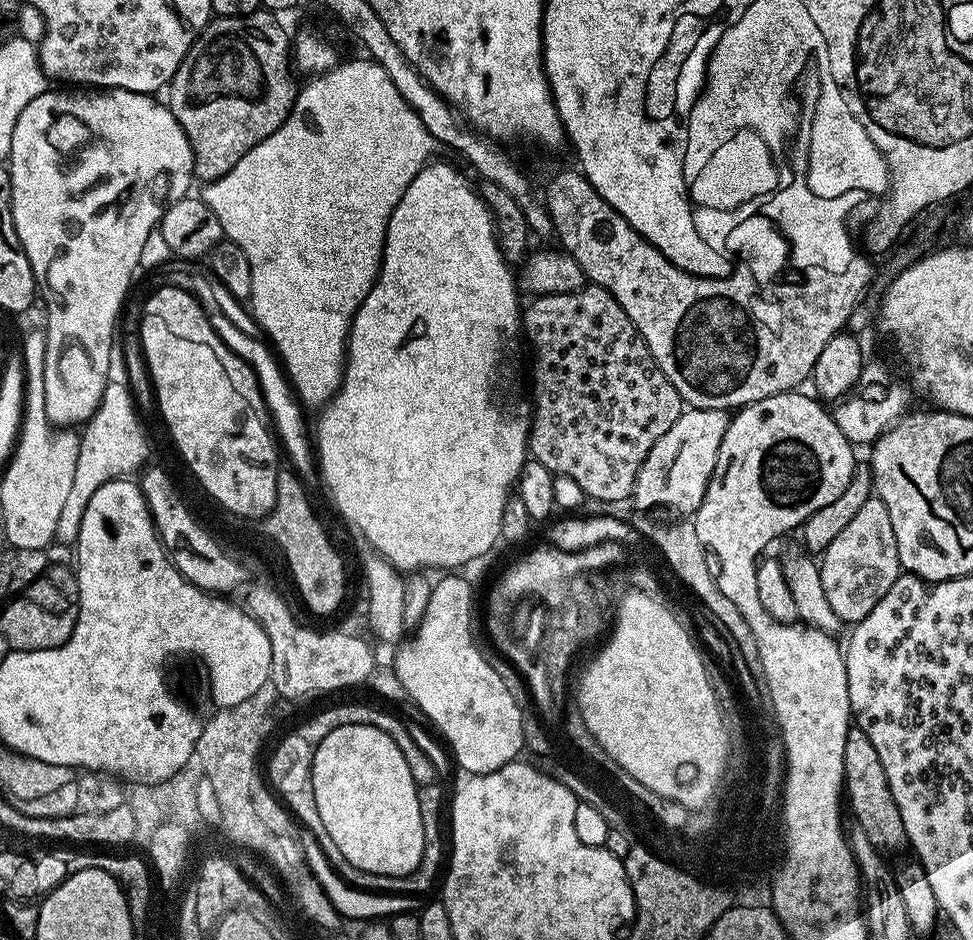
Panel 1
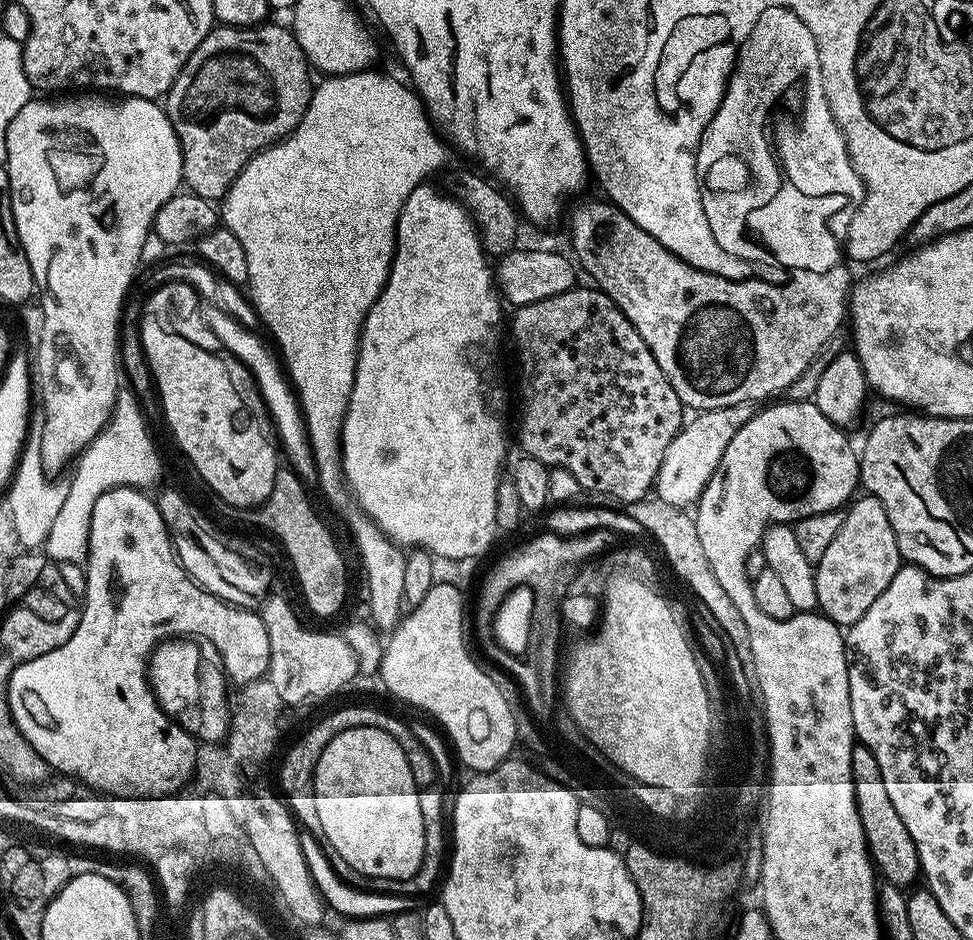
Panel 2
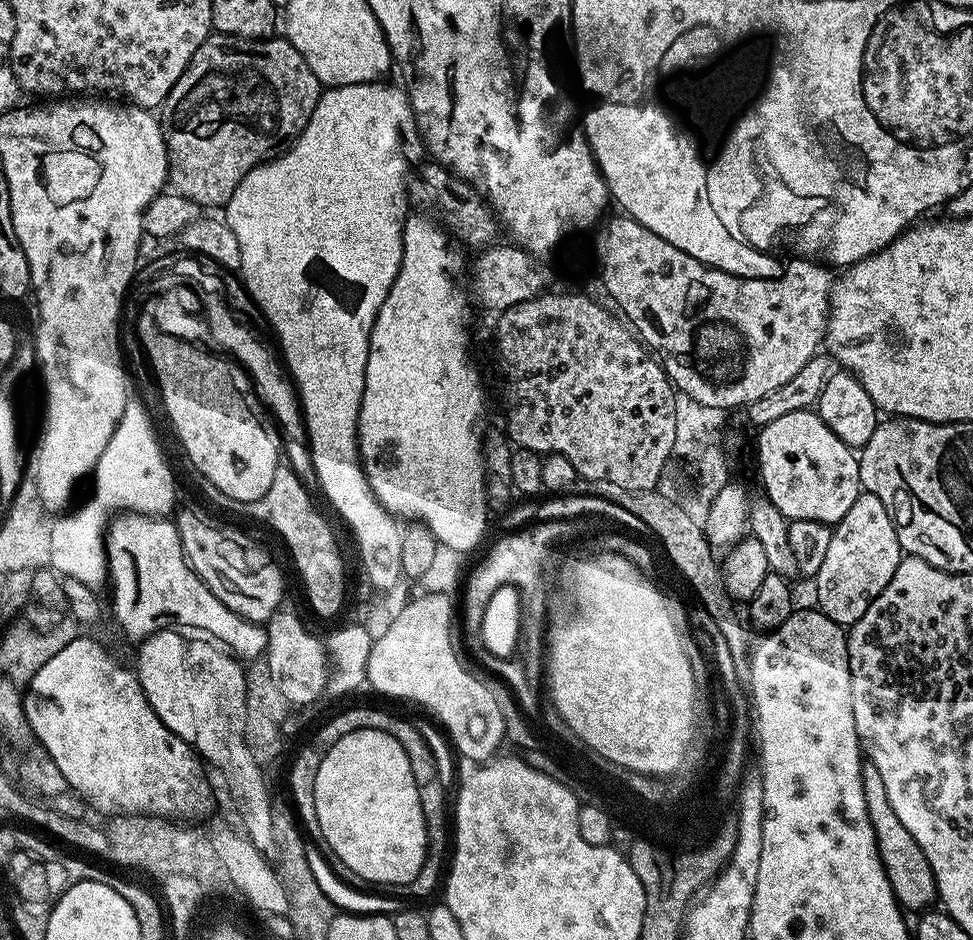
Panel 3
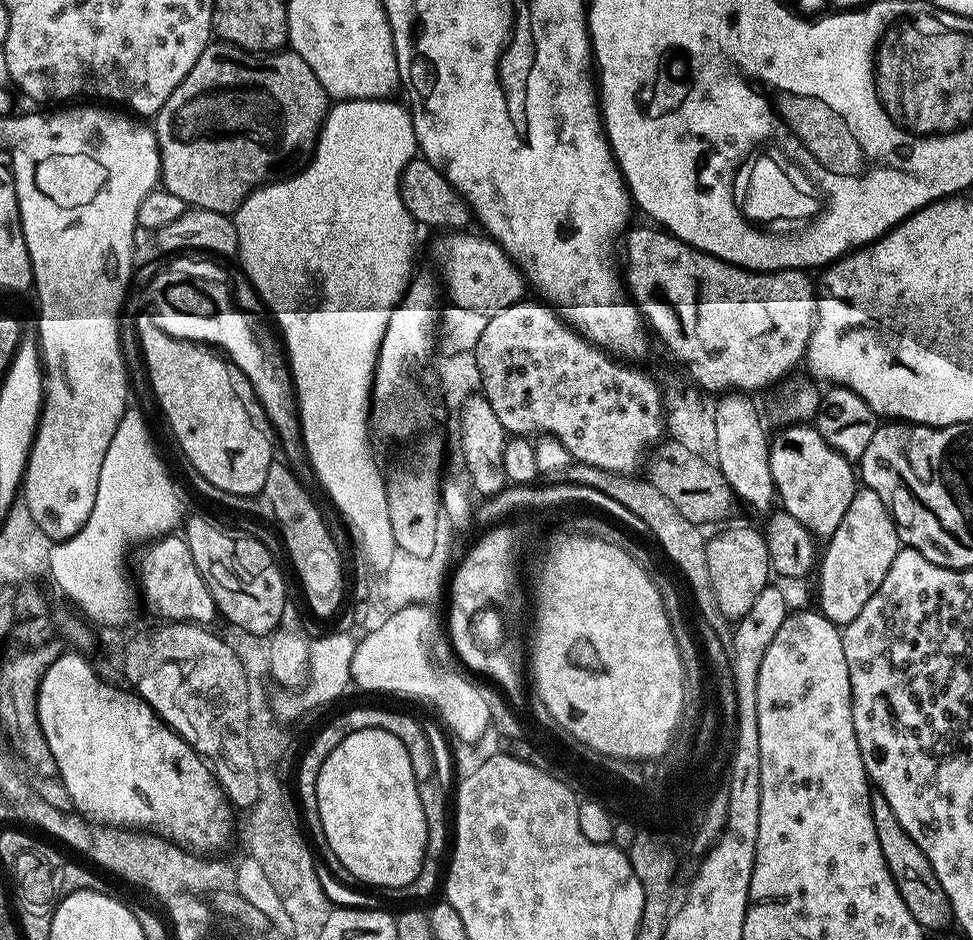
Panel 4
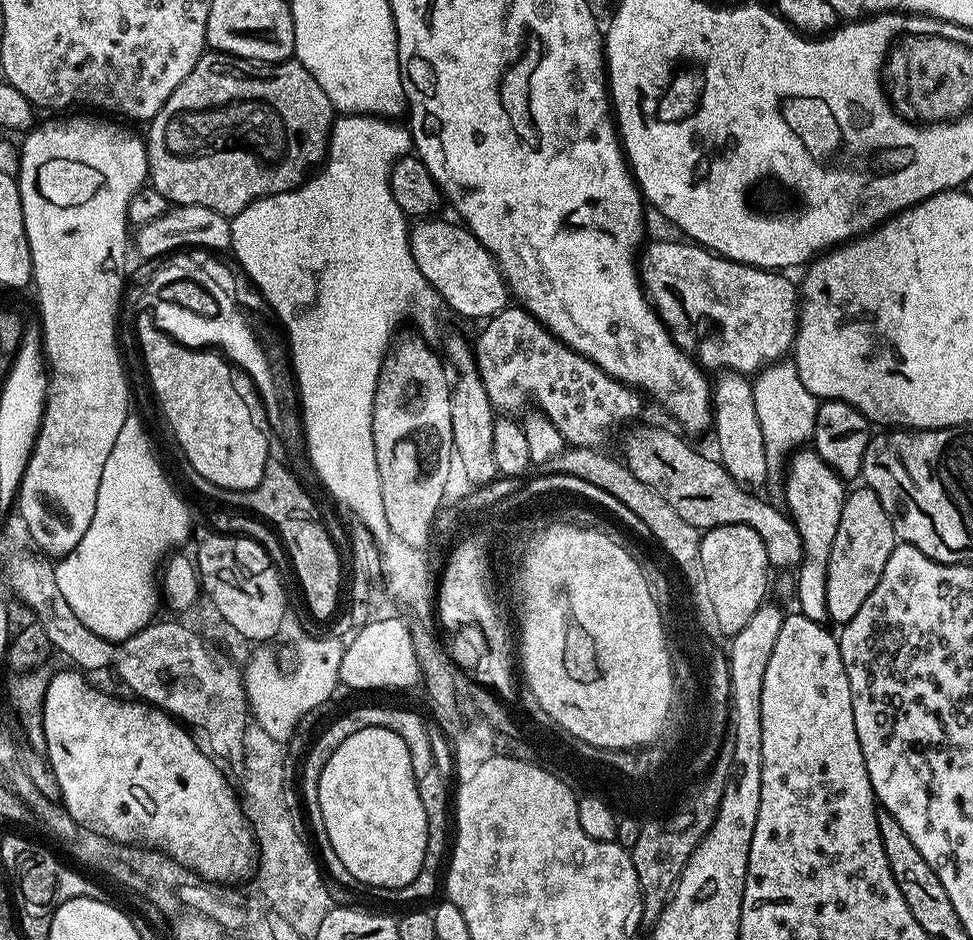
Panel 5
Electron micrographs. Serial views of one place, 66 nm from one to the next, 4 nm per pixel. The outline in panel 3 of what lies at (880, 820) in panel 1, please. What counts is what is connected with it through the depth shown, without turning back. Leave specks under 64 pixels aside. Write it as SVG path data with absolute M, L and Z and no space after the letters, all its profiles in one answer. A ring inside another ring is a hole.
M865 763L862 767L862 790L866 794L866 814L870 814L870 826L874 826L878 854L882 858L886 878L890 878L890 890L894 890L901 909L909 913L923 913L926 906L935 905L938 900L934 870L930 870L930 862L926 862L922 846L914 842L910 830L906 830L906 826L902 826L898 819L898 814L894 814L894 806L890 806L890 797L886 795L886 782L882 782L882 774L878 774L878 769L870 763Z

